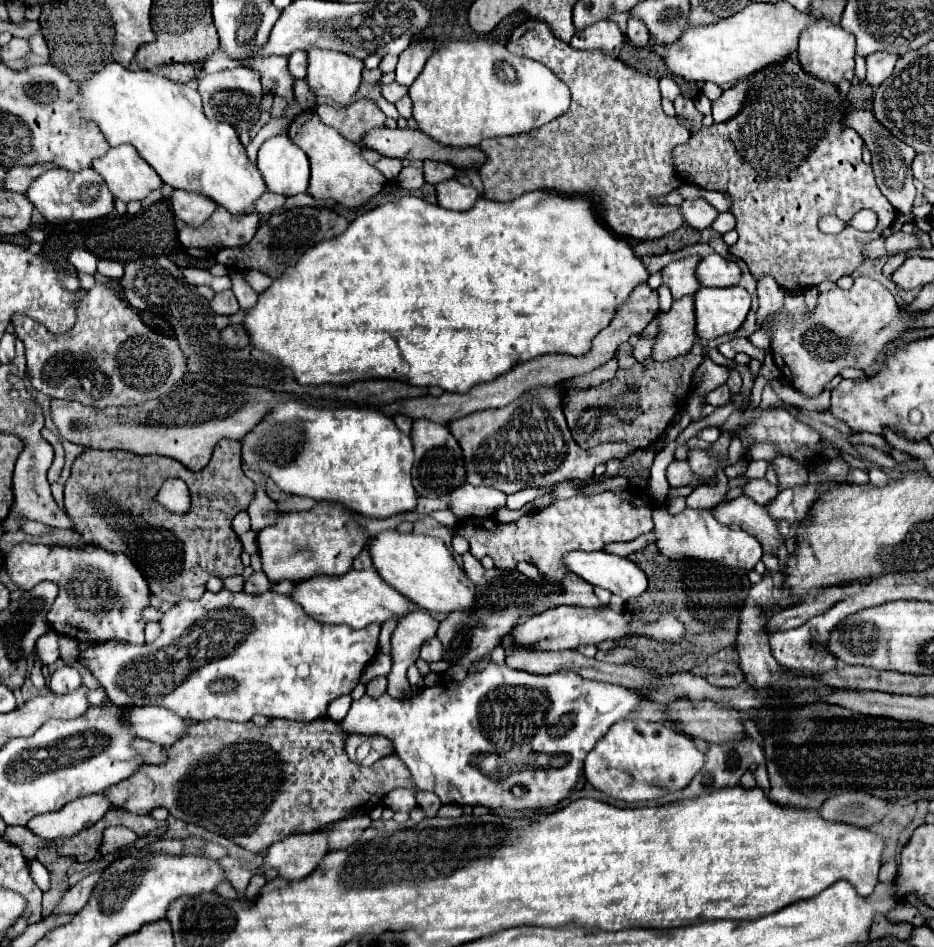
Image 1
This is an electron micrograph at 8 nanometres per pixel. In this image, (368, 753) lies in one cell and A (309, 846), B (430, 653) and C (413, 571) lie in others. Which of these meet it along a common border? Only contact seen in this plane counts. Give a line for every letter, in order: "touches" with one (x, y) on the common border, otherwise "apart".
A: apart
B: apart
C: apart

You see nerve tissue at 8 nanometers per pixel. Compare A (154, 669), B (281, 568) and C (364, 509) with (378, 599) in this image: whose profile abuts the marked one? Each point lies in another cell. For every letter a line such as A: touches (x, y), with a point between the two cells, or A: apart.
A: touches (326, 622)
B: touches (323, 574)
C: apart

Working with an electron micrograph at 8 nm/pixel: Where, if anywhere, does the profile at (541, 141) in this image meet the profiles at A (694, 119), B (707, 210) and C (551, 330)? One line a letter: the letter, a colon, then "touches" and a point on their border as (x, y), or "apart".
A: touches (683, 125)
B: touches (682, 214)
C: touches (594, 203)

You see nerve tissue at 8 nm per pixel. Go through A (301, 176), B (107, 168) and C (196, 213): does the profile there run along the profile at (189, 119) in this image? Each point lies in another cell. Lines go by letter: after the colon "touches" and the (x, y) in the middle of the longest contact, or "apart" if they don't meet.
A: touches (262, 175)
B: touches (142, 157)
C: touches (200, 193)

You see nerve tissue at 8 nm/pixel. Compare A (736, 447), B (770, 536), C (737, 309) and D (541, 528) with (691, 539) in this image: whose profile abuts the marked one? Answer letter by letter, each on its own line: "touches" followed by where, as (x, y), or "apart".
A: apart
B: touches (753, 536)
C: apart
D: touches (652, 517)

